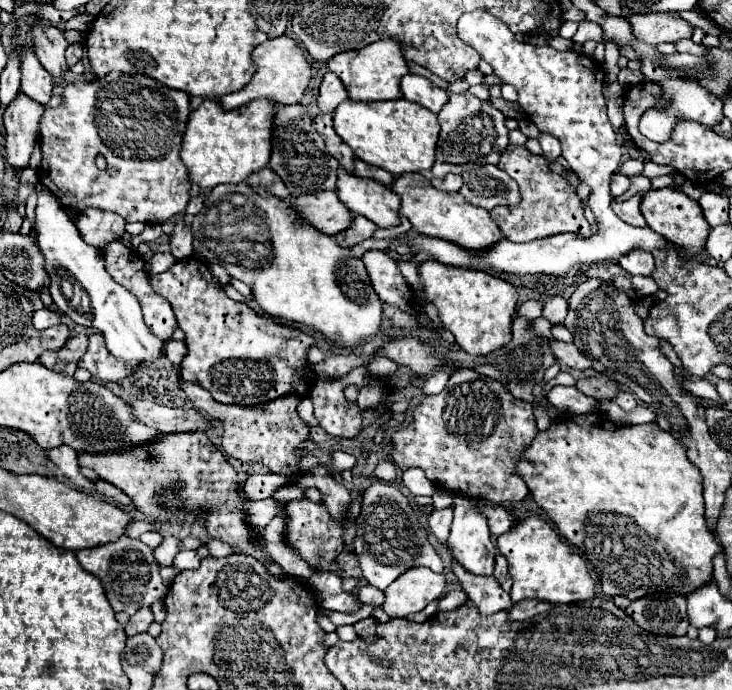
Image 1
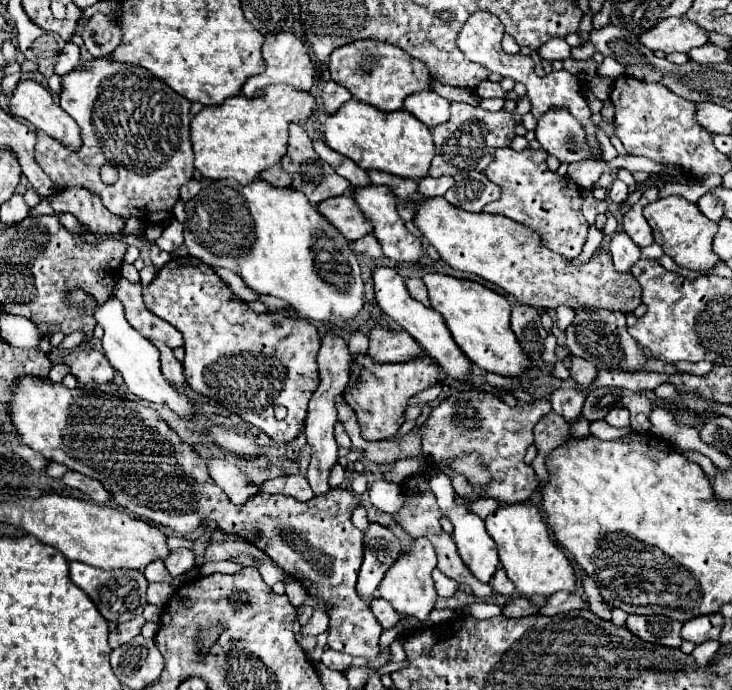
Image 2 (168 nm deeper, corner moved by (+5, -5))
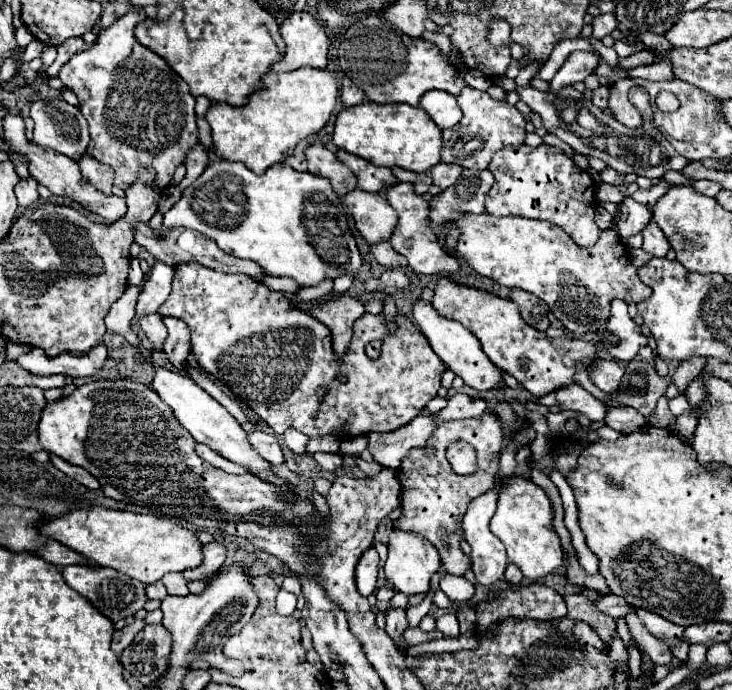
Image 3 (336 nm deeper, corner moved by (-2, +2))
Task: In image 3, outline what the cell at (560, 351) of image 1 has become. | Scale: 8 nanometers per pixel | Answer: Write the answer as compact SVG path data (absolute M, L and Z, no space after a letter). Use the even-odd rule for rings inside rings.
M597 360L595 366L589 372L589 378L595 386L599 386L603 392L613 394L617 392L617 386L621 384L621 376L625 372L625 366L621 362L607 362Z

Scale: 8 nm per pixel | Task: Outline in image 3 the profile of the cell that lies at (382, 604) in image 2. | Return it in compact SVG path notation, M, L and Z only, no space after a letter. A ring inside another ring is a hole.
M391 608L387 612L387 624L385 624L385 632L389 634L389 638L397 644L397 648L405 654L407 652L407 642L403 640L403 630L407 628L407 618L405 618L405 610L401 608Z

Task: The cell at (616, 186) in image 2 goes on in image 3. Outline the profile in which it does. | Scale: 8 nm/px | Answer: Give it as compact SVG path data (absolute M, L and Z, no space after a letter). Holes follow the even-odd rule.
M625 198L623 200L623 206L621 206L621 218L619 218L619 236L625 240L629 238L631 234L637 234L641 232L647 224L651 222L651 212L649 208L645 208L643 204L631 200L631 198Z

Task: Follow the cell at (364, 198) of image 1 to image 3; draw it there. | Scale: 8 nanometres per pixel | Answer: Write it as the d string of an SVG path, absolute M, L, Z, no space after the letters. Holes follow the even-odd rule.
M395 184L391 188L387 188L387 200L389 204L397 210L399 214L399 224L397 224L397 230L393 232L391 236L391 246L407 258L409 266L413 268L413 272L417 274L445 274L445 276L451 276L455 274L461 266L457 262L457 258L453 258L451 254L445 252L445 248L441 248L439 244L439 238L437 238L437 232L429 226L429 202L415 194L415 188L413 184Z

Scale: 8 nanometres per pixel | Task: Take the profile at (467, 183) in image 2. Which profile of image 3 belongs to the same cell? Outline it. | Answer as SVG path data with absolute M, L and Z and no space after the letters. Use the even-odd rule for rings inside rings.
M463 170L457 182L449 188L445 188L439 196L431 200L431 222L435 226L441 226L445 222L455 220L459 214L483 214L485 212L485 194L493 186L495 178L489 170Z

